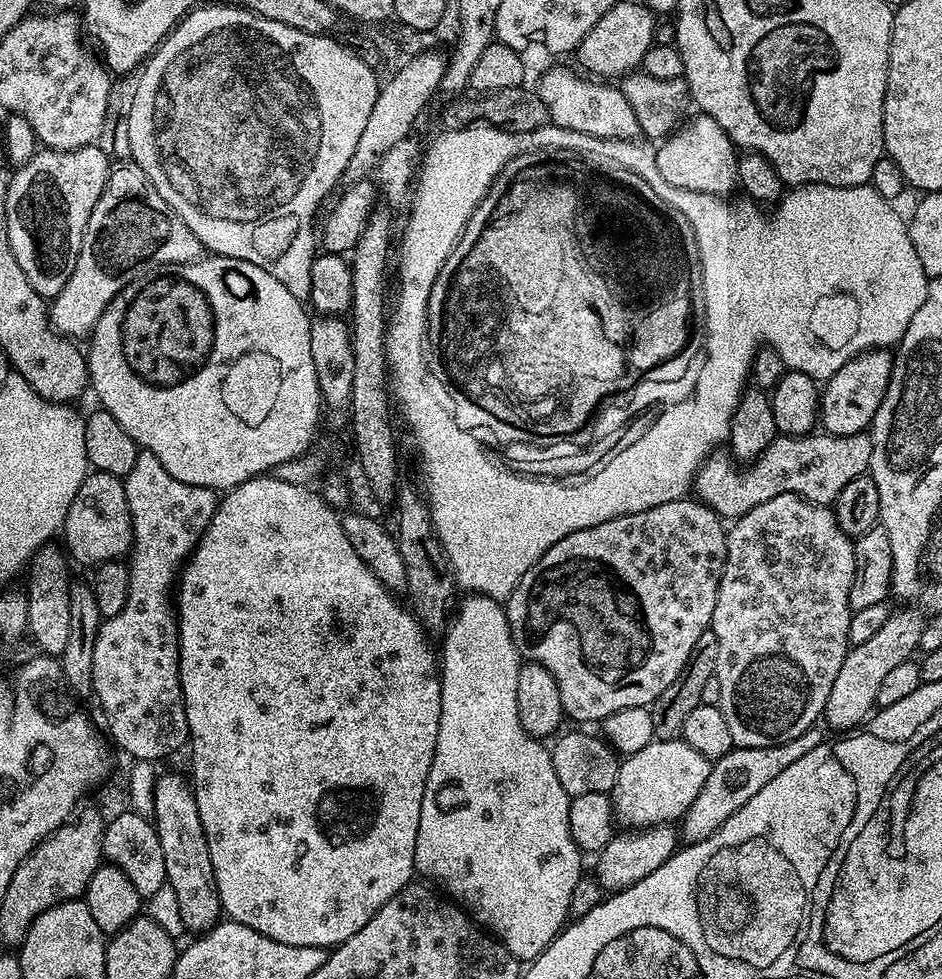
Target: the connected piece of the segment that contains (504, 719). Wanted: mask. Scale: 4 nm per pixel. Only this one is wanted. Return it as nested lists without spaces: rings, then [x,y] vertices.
[[[479,594],[465,595],[465,600],[459,601],[458,607],[455,609],[454,615],[451,617],[450,623],[447,625],[444,636],[444,656],[442,652],[442,659],[438,664],[438,675],[440,678],[440,697],[442,698],[442,710],[440,711],[440,721],[438,722],[438,742],[434,746],[434,758],[430,762],[430,774],[426,774],[426,790],[422,794],[422,814],[418,818],[418,842],[414,846],[414,862],[416,863],[416,872],[419,875],[429,876],[433,880],[433,885],[439,886],[459,907],[463,908],[477,925],[483,926],[495,939],[499,940],[504,945],[504,949],[511,954],[514,959],[521,962],[531,962],[536,960],[546,950],[546,946],[550,946],[550,942],[555,936],[559,936],[562,929],[565,927],[566,921],[569,919],[571,913],[571,894],[574,891],[574,886],[578,884],[578,880],[582,875],[580,869],[580,859],[582,853],[580,847],[574,842],[574,838],[570,834],[570,806],[568,805],[570,797],[566,794],[566,790],[562,790],[562,782],[558,782],[558,774],[554,774],[554,762],[552,761],[552,753],[547,747],[543,748],[541,741],[537,737],[531,736],[522,726],[522,718],[518,710],[518,674],[520,673],[520,666],[522,657],[517,652],[514,646],[514,638],[510,634],[510,626],[508,625],[508,613],[505,605],[498,600],[491,600],[488,596]]]

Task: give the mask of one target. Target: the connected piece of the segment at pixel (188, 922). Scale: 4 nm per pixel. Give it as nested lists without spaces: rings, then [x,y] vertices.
[[[161,771],[156,778],[153,802],[152,816],[158,841],[162,844],[167,883],[178,898],[178,910],[182,914],[185,929],[192,934],[203,934],[220,923],[222,909],[196,799],[192,797],[192,789],[186,783],[185,777],[183,780],[176,772]]]

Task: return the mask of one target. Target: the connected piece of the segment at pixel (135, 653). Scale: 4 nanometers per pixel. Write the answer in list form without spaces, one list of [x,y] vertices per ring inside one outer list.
[[[143,450],[137,451],[134,470],[130,470],[123,481],[126,502],[132,515],[132,546],[126,557],[130,590],[120,613],[107,617],[96,635],[92,691],[94,700],[104,707],[104,720],[108,723],[107,735],[111,743],[115,747],[117,744],[126,755],[132,756],[133,761],[159,762],[174,755],[190,740],[180,685],[180,631],[176,628],[174,585],[188,557],[214,518],[218,492],[214,488],[178,482],[178,478],[171,476],[166,466],[154,458],[154,454]]]

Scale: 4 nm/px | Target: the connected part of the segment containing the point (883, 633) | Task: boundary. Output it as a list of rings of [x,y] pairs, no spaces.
[[[920,608],[893,611],[875,634],[849,651],[842,662],[842,670],[838,670],[838,678],[834,678],[834,686],[830,686],[830,698],[826,698],[822,720],[829,729],[852,730],[869,719],[876,705],[878,686],[882,686],[886,674],[890,674],[894,666],[906,662],[913,655],[912,651],[915,653],[919,649],[925,623],[926,615]]]

